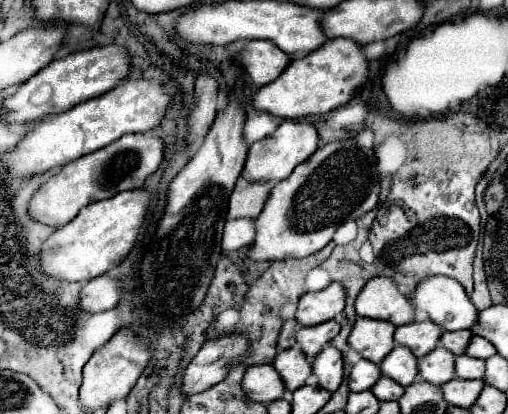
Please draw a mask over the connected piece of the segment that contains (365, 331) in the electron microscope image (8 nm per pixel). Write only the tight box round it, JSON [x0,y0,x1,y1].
[349,316,395,364]

